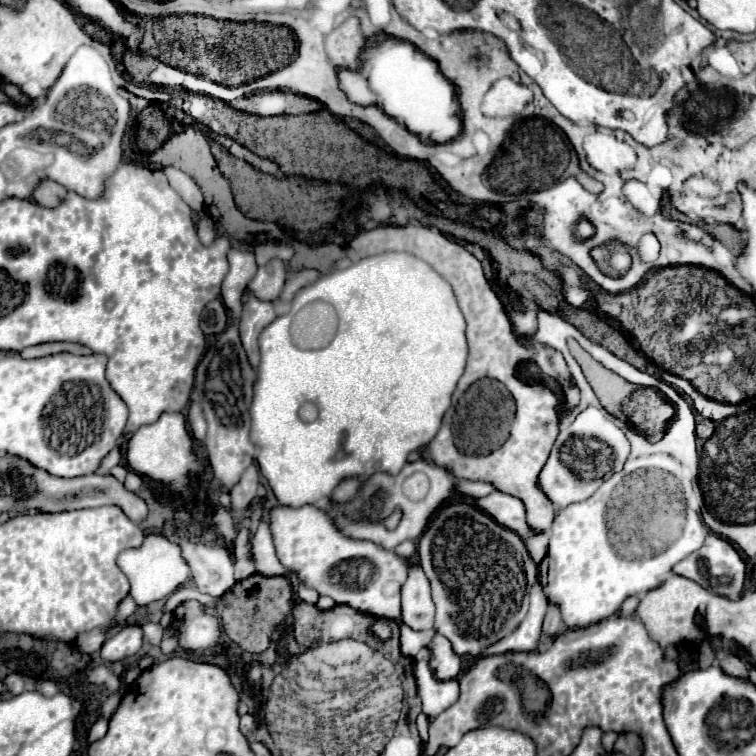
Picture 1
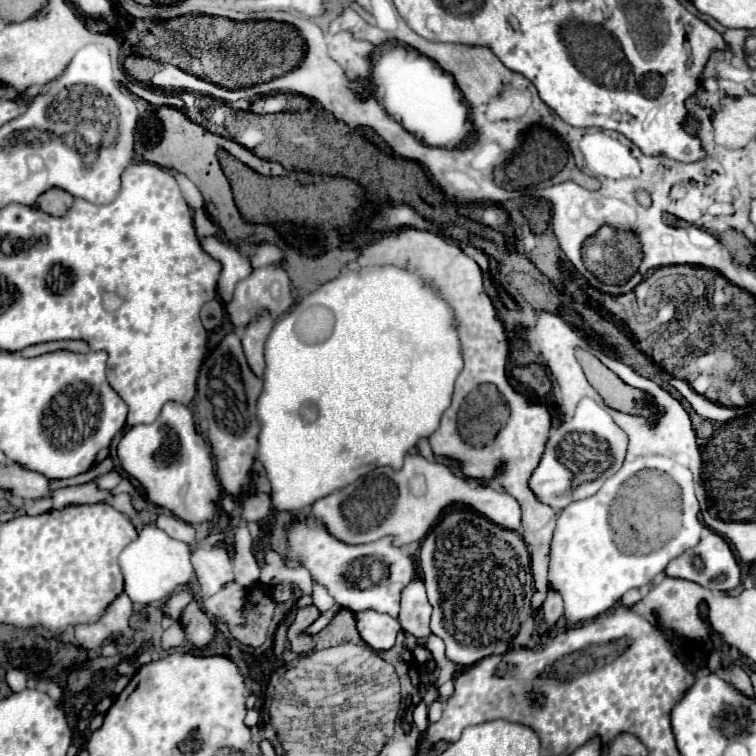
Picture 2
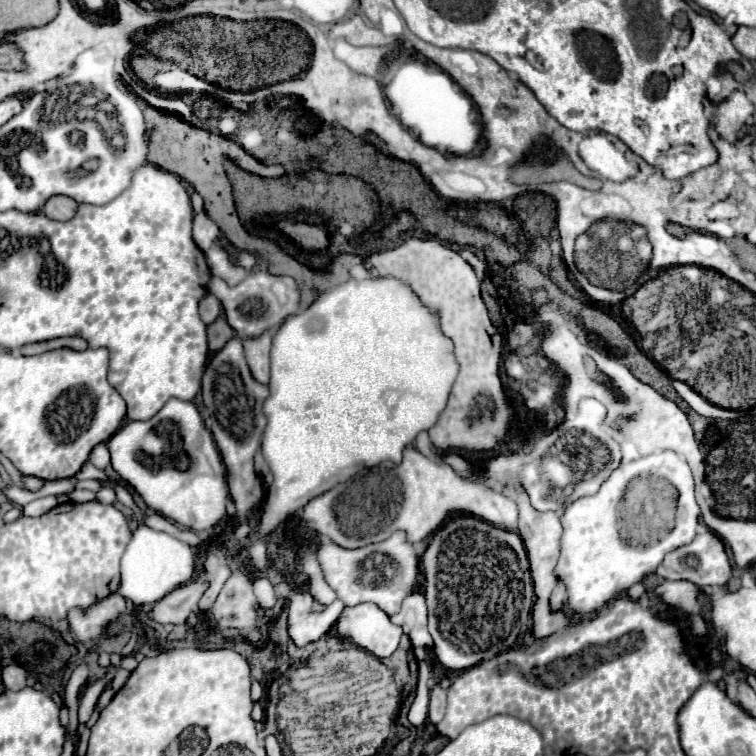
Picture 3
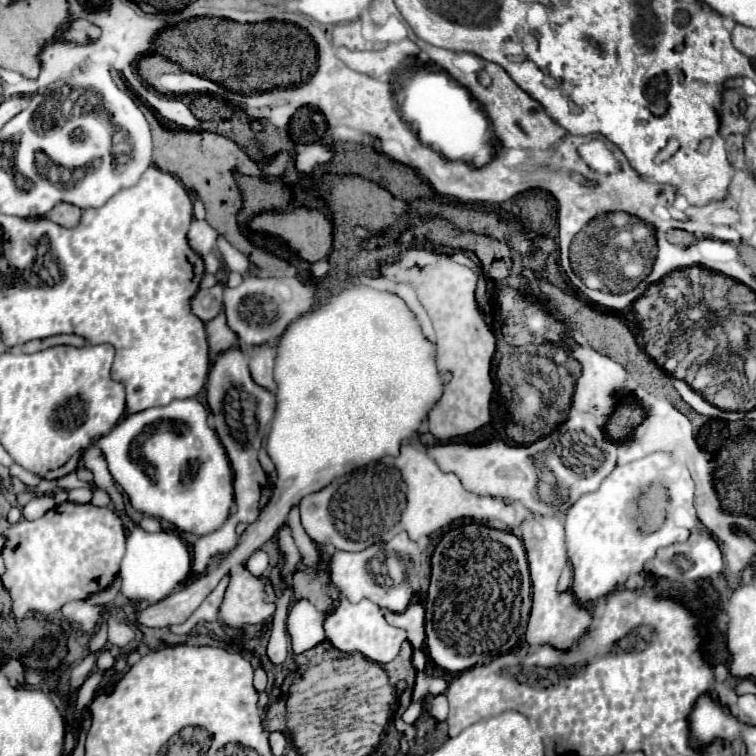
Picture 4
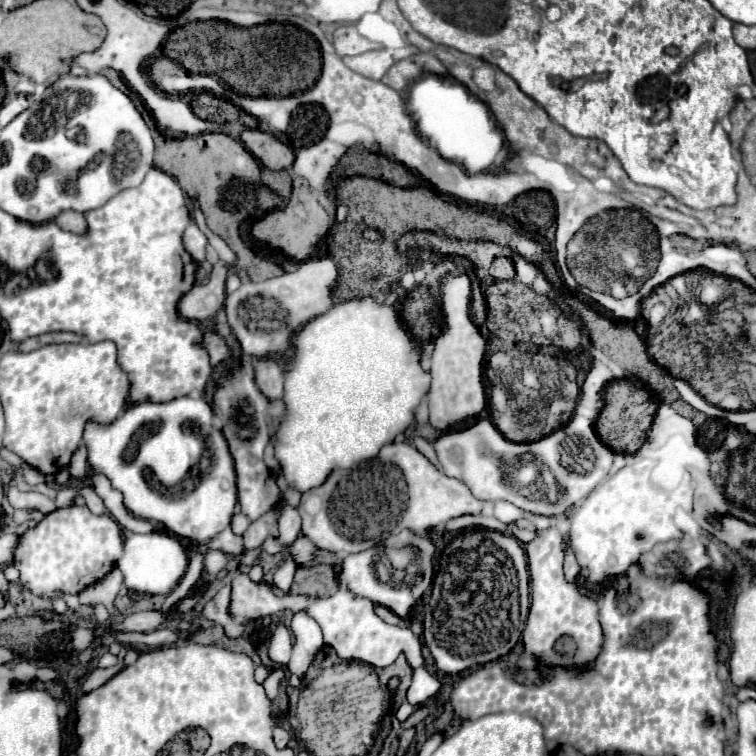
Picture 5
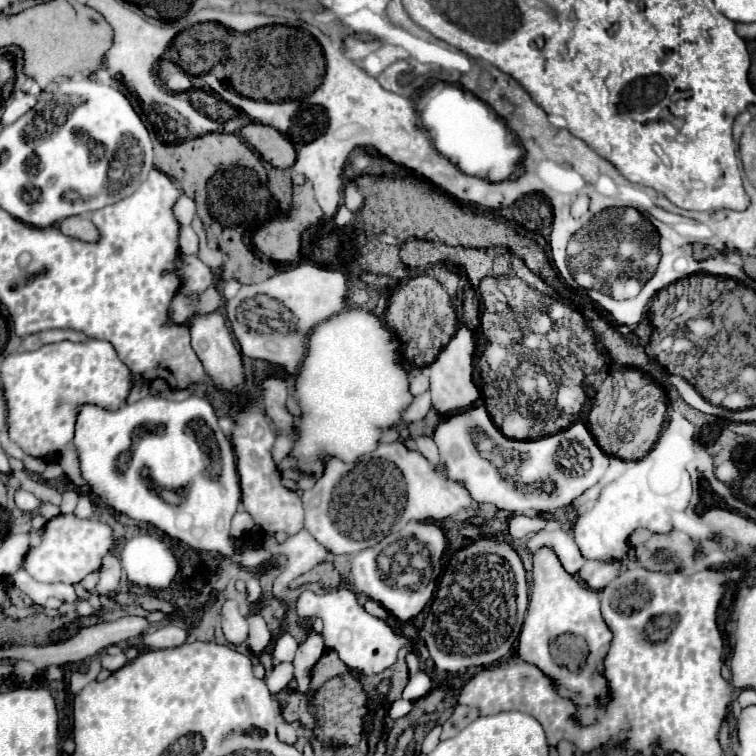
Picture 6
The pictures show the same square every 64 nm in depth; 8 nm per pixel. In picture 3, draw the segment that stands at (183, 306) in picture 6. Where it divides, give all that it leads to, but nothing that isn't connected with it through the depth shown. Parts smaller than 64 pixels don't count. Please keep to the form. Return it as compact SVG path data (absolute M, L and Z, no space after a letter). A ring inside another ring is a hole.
M206 294L206 298L200 302L200 318L202 322L208 326L212 324L222 312L222 304L218 302L218 298L214 294Z

